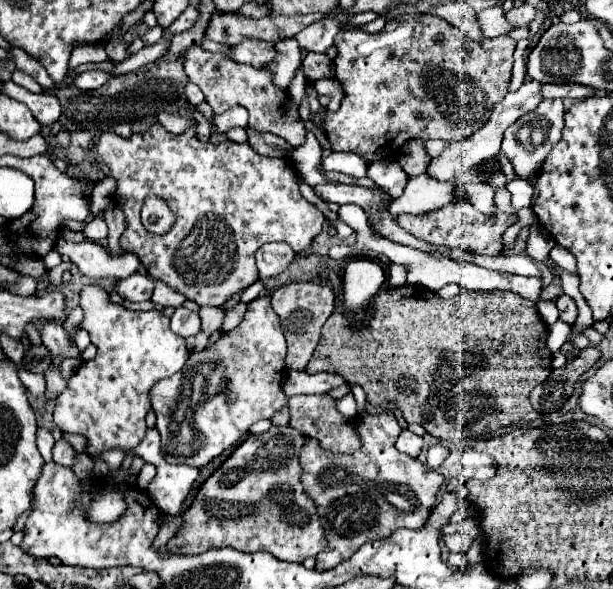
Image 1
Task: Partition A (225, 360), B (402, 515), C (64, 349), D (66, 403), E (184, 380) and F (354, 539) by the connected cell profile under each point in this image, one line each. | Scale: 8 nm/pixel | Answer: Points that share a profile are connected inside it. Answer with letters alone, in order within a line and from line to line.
A E
B F
C
D

